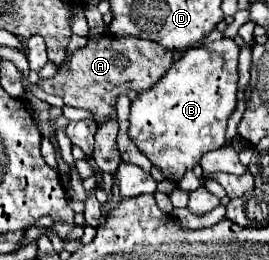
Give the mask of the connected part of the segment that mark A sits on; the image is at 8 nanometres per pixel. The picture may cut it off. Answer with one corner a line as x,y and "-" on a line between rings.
104,34
96,40
94,38
88,38
88,40
90,42
84,48
80,48
72,54
70,62
65,67
58,68
59,70
53,78
40,79
39,87
48,94
60,96
64,100
64,104
68,104
68,106
88,110
98,124
104,124
114,116
114,106
116,106
118,96
128,94
130,90
134,90
138,94
150,90
150,86
154,86
172,66
172,54
168,54
168,50
164,50
160,44
150,42
150,40
142,40
136,36
114,36
114,34

